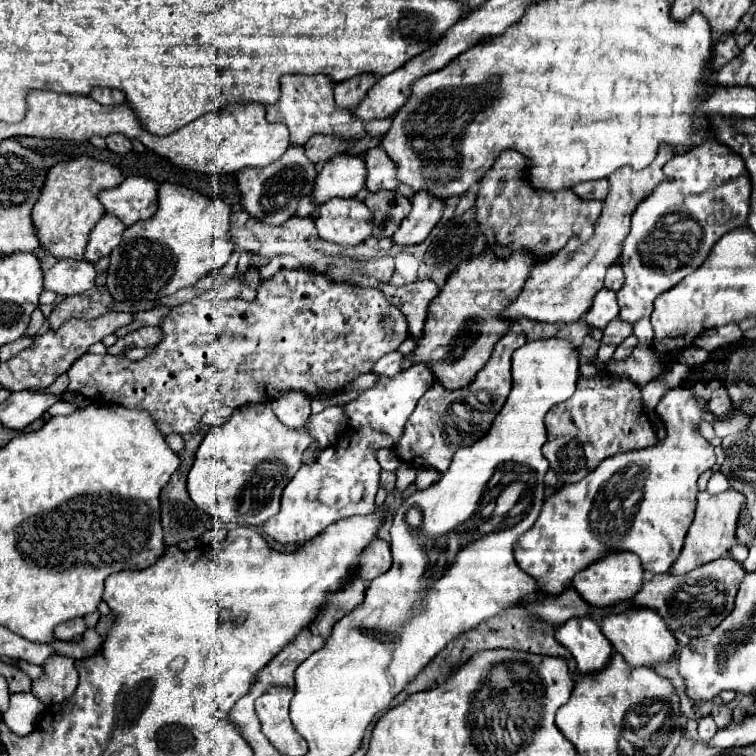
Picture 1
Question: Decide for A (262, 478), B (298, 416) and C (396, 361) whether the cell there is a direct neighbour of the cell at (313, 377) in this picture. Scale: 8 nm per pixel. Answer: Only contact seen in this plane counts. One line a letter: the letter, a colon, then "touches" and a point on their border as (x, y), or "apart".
A: touches (252, 403)
B: touches (290, 391)
C: touches (381, 357)

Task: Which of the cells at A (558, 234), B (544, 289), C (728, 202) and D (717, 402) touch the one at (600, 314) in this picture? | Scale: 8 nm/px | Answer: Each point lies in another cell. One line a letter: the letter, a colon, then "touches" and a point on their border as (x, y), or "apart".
A: apart
B: touches (592, 303)
C: touches (617, 304)
D: apart

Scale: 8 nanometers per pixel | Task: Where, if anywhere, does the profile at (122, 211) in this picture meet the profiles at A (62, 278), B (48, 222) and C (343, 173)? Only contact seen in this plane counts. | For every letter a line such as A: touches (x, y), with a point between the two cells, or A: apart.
A: apart
B: touches (106, 189)
C: apart

